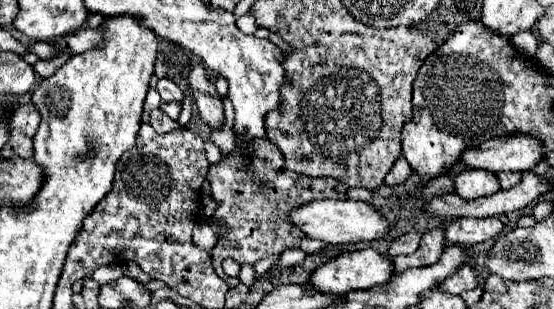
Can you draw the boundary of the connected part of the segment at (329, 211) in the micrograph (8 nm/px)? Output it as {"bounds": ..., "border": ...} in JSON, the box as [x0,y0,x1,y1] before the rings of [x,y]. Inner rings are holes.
{"bounds":[287,198,387,244],"border":[[[323,198],[315,200],[309,204],[303,204],[287,214],[287,220],[295,224],[307,238],[313,240],[323,240],[327,244],[349,244],[349,242],[359,242],[359,240],[375,240],[385,236],[387,232],[387,222],[373,210],[369,202],[357,202],[349,198]]]}

